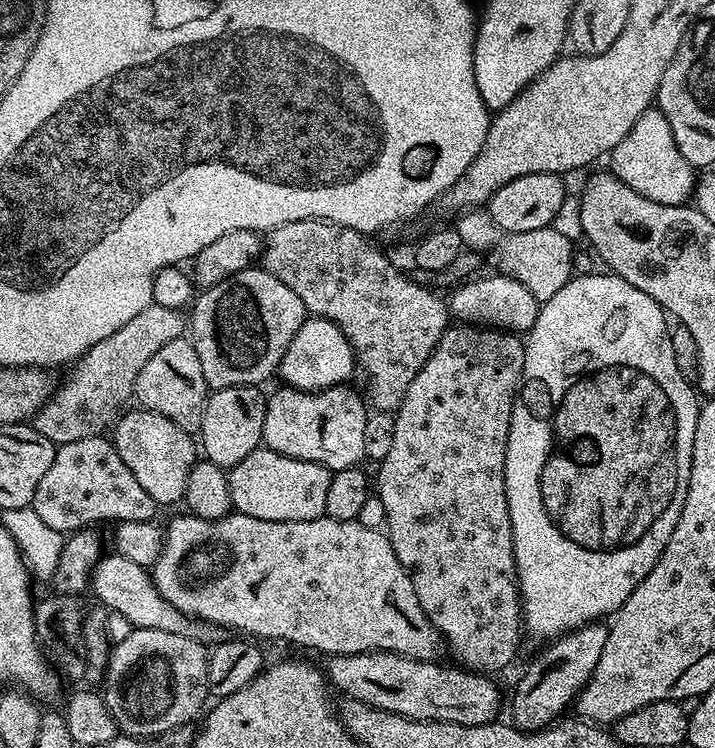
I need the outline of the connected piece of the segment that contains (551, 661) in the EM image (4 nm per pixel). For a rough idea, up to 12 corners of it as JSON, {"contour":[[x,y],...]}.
{"contour":[[609,625],[565,632],[528,664],[511,723],[541,732],[590,682]]}

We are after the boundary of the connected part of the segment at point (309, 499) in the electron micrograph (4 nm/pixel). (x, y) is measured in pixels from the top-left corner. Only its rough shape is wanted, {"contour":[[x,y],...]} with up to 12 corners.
{"contour":[[255,448],[228,472],[232,507],[319,520],[332,472]]}

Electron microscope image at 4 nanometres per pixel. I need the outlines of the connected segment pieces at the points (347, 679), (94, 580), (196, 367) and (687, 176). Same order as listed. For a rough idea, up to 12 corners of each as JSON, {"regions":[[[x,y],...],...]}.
{"regions":[[[393,652],[327,657],[349,700],[411,720],[491,724],[495,679]],[[103,555],[90,592],[133,628],[211,646],[225,629],[170,606],[149,569]],[[191,339],[142,366],[134,400],[200,431],[210,389]],[[655,106],[610,153],[650,202],[688,204],[697,169]]]}

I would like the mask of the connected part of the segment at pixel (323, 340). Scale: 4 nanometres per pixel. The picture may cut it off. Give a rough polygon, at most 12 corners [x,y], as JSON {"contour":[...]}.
{"contour":[[305,319],[280,359],[290,388],[349,383],[356,355],[334,322]]}

